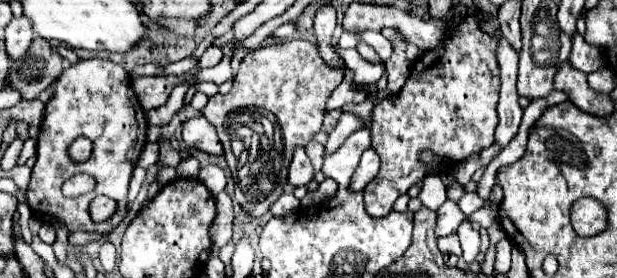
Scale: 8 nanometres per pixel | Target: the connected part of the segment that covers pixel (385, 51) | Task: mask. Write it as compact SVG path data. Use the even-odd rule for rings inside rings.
M365 31L365 33L361 33L359 37L361 37L361 41L365 41L367 45L371 45L371 47L379 53L379 57L381 57L383 61L387 61L387 59L391 57L391 53L393 53L393 43L391 43L389 39L385 39L381 33L377 33L377 31Z

